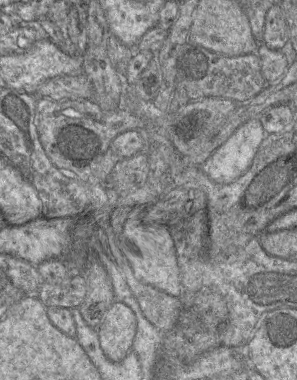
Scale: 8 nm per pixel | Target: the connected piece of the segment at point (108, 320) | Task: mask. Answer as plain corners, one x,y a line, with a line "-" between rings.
115,301
97,332
107,358
112,362
120,362
132,350
137,332
136,315
129,306

